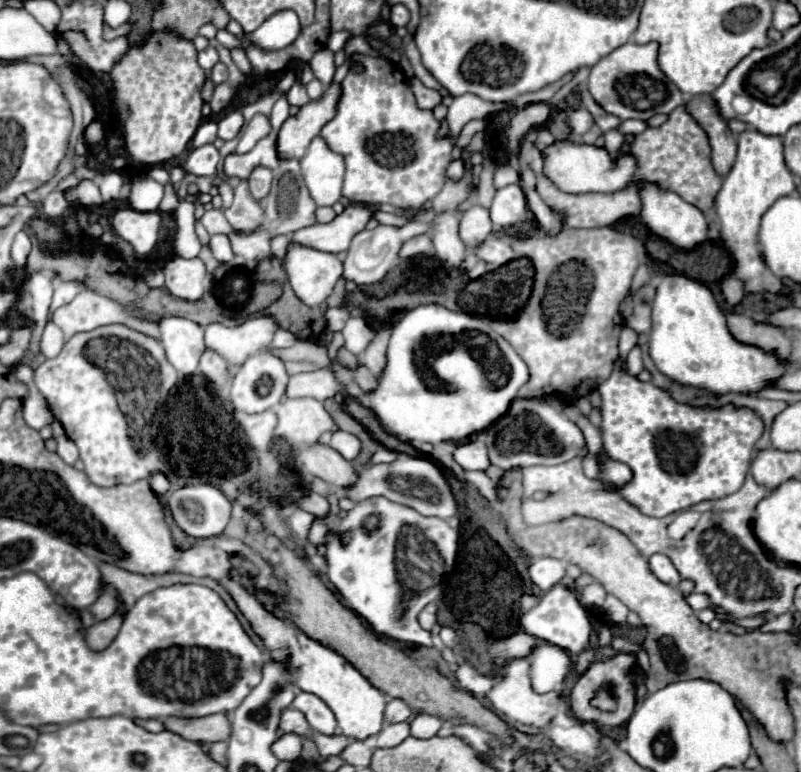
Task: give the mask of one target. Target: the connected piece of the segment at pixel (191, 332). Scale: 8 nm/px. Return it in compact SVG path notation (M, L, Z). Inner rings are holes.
M162 318L158 322L160 342L166 350L168 362L184 376L198 372L198 360L204 346L204 328L188 318Z

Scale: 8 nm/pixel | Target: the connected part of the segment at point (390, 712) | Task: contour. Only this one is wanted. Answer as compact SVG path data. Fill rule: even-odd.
M392 698L386 706L386 722L390 722L390 724L392 722L404 722L410 718L410 714L412 714L412 708L400 698Z

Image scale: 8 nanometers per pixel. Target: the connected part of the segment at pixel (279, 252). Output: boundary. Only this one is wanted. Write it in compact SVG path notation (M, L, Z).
M274 236L274 238L272 238L272 254L274 254L276 258L284 258L288 240L290 240L290 236Z

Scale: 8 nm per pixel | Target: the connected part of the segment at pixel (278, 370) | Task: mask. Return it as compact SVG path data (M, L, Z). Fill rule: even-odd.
M256 354L256 356L250 356L240 372L234 376L232 380L232 390L230 390L230 400L233 408L228 408L229 413L234 418L234 422L242 428L242 420L248 416L248 414L262 414L262 412L270 412L270 408L274 404L280 402L284 390L286 390L286 384L288 384L288 374L286 374L286 368L282 364L280 358L272 356L272 354Z

